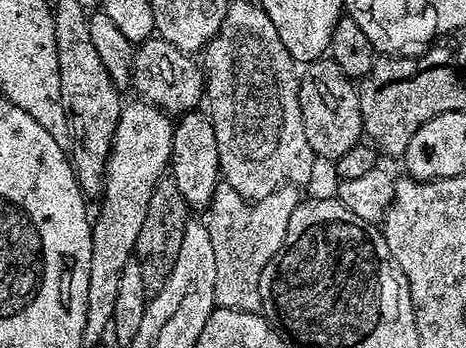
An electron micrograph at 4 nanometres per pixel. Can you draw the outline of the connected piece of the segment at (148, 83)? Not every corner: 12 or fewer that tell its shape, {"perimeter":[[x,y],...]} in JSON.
{"perimeter":[[152,36],[136,47],[132,87],[169,114],[196,109],[206,75]]}

